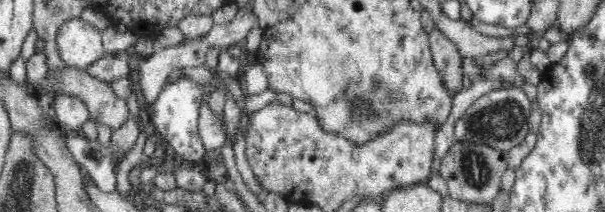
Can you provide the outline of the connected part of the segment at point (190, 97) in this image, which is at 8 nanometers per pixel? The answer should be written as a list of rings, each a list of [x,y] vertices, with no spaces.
[[[183,78],[177,83],[167,83],[161,90],[151,112],[155,134],[176,152],[178,159],[197,162],[203,160],[206,149],[198,134],[198,118],[202,106],[204,88]]]

